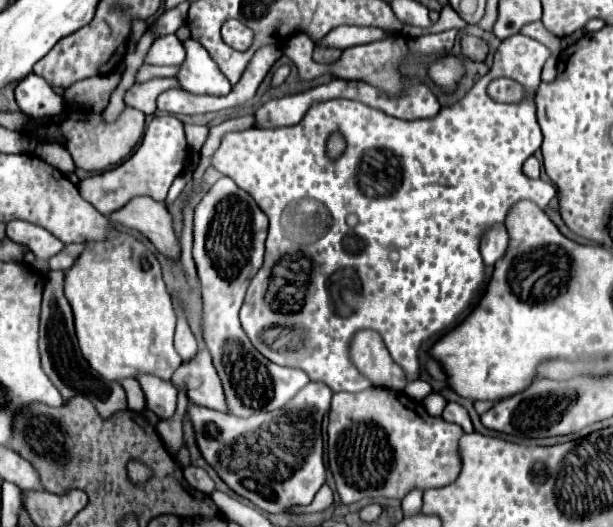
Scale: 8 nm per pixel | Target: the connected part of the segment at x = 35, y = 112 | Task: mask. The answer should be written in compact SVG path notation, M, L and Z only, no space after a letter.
M36 73L24 77L16 85L16 103L20 111L32 119L52 117L64 111L64 99Z

